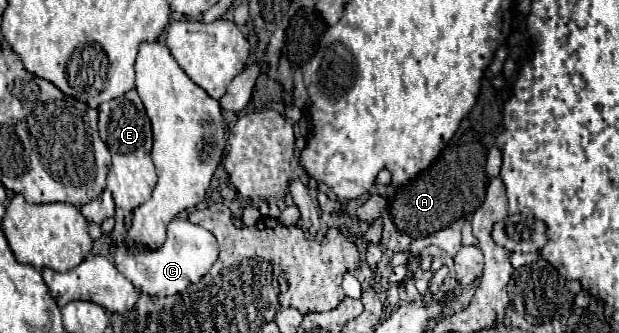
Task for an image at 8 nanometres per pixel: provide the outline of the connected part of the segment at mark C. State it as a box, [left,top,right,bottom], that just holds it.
[114,218,218,297]

